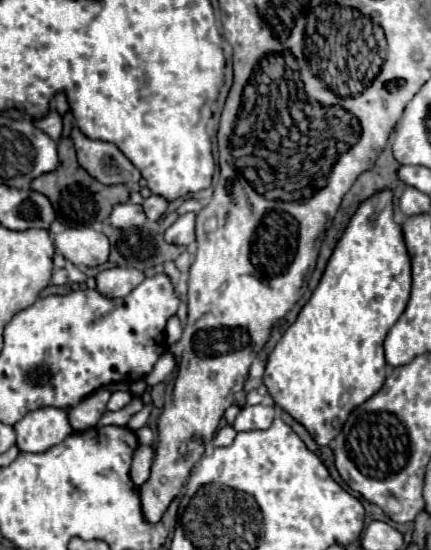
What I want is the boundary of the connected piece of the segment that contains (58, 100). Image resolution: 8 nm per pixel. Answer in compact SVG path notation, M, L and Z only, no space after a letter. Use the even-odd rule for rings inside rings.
M63 92L56 94L50 102L50 108L56 110L62 116L69 110L69 104L66 95Z

